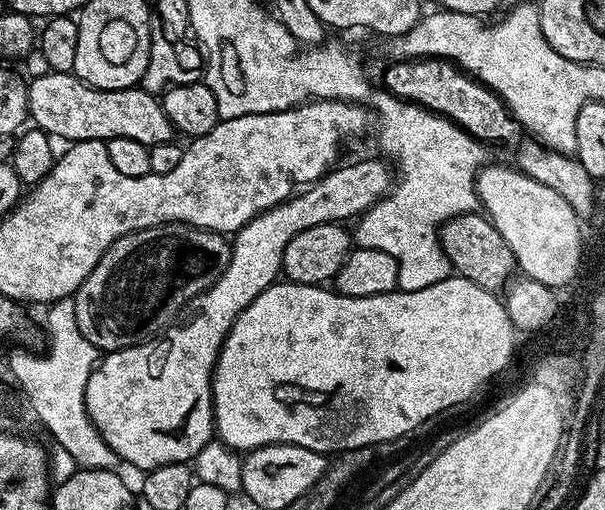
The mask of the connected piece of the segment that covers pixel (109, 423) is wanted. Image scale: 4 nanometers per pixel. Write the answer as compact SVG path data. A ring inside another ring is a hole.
M378 159L359 160L356 164L345 165L344 168L336 166L326 176L306 185L288 200L282 200L277 206L253 217L244 228L234 233L229 266L221 274L221 278L217 278L213 286L209 286L200 296L187 303L186 315L182 319L172 323L154 340L106 353L96 363L85 386L85 406L93 426L97 426L101 438L105 438L107 445L122 463L124 460L125 463L140 468L140 473L146 474L161 466L194 461L195 455L205 445L212 443L216 430L211 380L215 377L215 363L223 349L225 338L230 334L239 315L251 305L253 298L257 298L257 294L261 294L270 284L280 279L285 246L289 246L289 242L293 242L293 238L297 238L301 230L309 230L309 226L343 224L351 219L354 221L391 191L392 169L386 159Z

